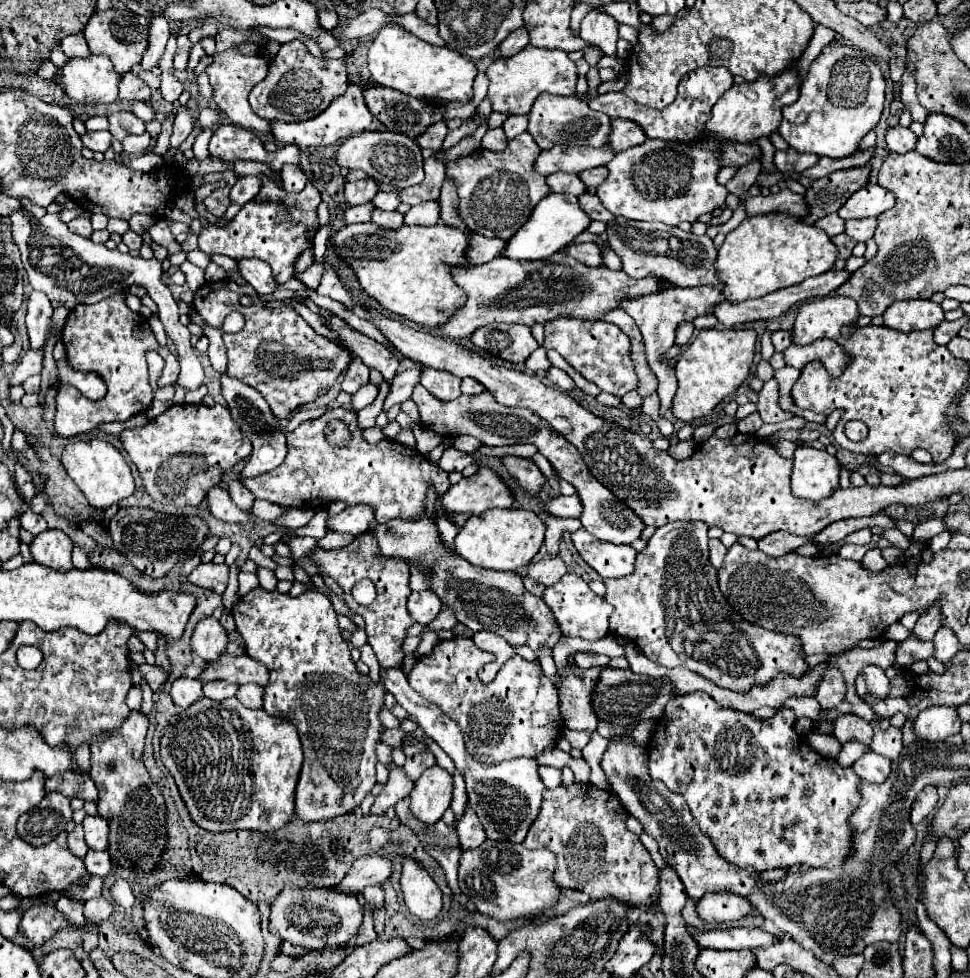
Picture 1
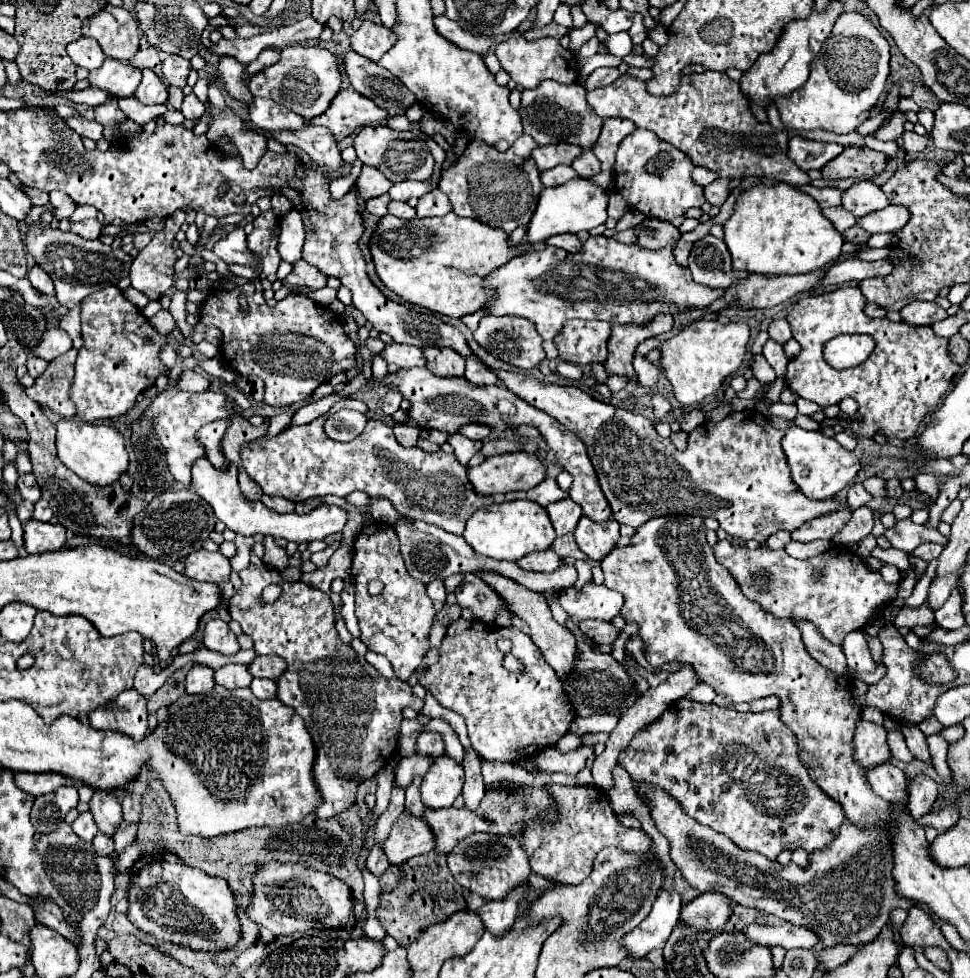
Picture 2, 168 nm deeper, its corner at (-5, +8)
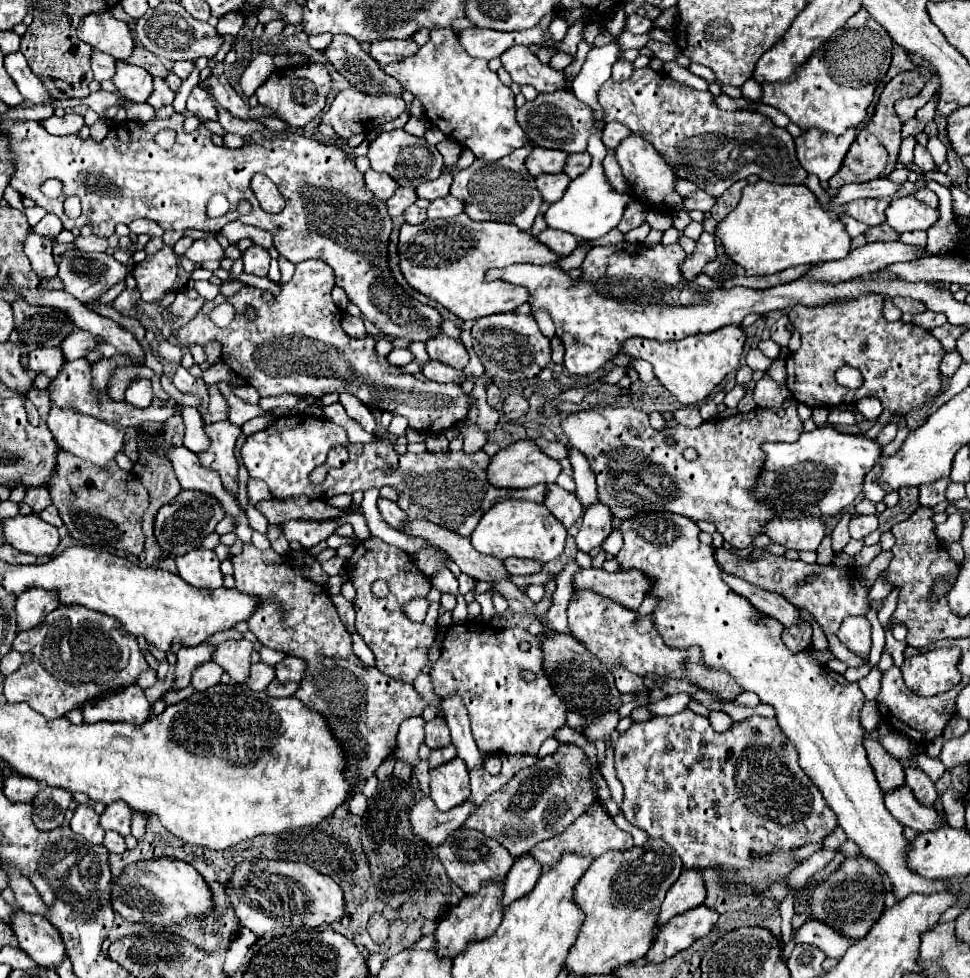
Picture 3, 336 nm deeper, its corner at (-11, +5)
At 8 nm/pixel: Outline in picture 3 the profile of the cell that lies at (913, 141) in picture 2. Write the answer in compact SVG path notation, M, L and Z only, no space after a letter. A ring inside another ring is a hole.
M916 145L916 149L914 149L914 163L916 163L922 171L926 171L926 173L938 169L936 163L934 163L934 159L932 159L932 155L928 153L928 149L922 147L922 145Z

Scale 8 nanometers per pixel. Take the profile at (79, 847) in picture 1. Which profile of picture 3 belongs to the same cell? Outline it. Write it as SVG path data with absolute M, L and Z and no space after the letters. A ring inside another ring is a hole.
M78 805L74 809L74 815L70 819L70 829L78 835L82 835L86 841L90 841L92 845L102 845L104 839L104 829L100 829L98 823L98 815L92 807L88 805Z

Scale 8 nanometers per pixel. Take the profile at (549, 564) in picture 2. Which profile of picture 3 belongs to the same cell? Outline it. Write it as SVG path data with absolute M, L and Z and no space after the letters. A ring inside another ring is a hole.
M508 557L502 563L504 563L504 567L508 567L510 575L528 575L528 573L538 573L542 569L542 565L538 561L532 561L532 559Z

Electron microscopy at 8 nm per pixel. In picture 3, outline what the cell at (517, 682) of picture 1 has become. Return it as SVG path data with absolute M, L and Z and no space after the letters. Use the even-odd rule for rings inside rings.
M466 623L466 625L452 625L446 631L446 637L442 641L442 655L434 663L430 671L434 693L438 697L448 697L452 693L460 695L468 715L470 715L470 727L472 737L478 745L478 749L486 755L538 755L540 745L554 735L558 727L566 723L566 705L560 701L560 697L552 691L548 677L542 671L542 653L538 647L538 637L528 633L526 629L514 627L514 629L494 629L486 623ZM528 643L530 649L522 651L520 645ZM522 671L532 671L536 675L534 681L524 681Z

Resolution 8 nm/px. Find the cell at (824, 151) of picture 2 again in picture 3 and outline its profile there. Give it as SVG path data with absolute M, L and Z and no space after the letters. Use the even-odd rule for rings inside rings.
M806 129L800 137L796 137L796 155L808 173L816 175L820 181L828 181L840 169L854 139L856 129L848 129L844 135L824 133L822 129Z

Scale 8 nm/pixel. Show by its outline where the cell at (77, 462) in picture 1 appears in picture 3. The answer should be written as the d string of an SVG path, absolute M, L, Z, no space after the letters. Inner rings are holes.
M52 405L46 423L48 423L48 429L52 431L54 439L58 441L58 445L64 451L70 451L76 457L92 461L96 465L106 465L108 461L112 461L116 457L116 453L122 451L122 445L124 445L124 431L116 429L114 425L110 425L106 421L88 417L84 413L76 413L76 409L60 409L58 405Z

